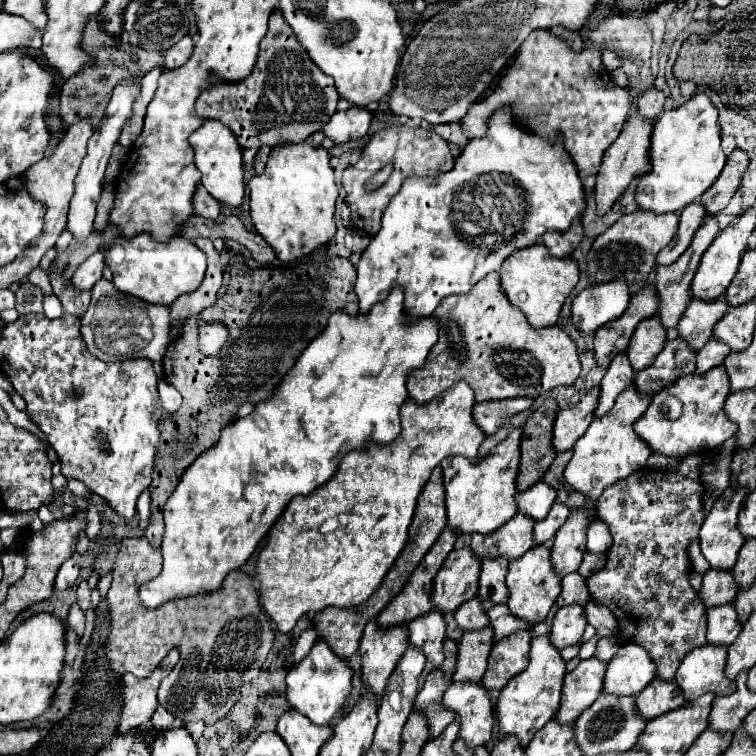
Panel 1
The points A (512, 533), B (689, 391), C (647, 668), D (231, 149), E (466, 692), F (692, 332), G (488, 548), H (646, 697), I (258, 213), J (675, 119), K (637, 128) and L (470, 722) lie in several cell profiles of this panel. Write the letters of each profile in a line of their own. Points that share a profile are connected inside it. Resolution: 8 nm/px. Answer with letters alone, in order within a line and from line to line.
A G
B
C
D
E L
F
H
I
J
K

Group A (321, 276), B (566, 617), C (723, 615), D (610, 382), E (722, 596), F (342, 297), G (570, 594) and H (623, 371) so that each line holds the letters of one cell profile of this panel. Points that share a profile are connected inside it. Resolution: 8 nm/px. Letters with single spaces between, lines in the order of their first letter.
A F
B
C
D H
E
G

